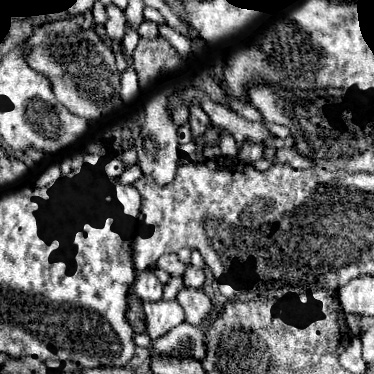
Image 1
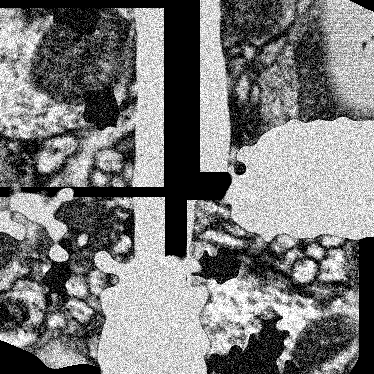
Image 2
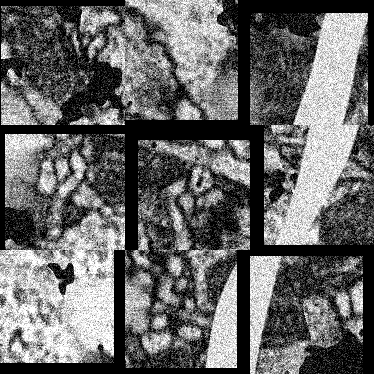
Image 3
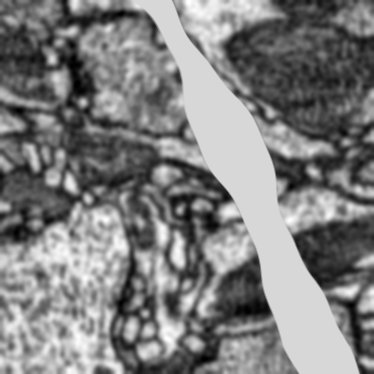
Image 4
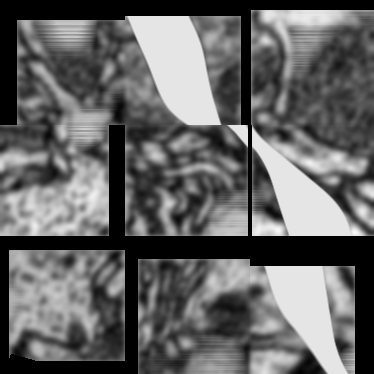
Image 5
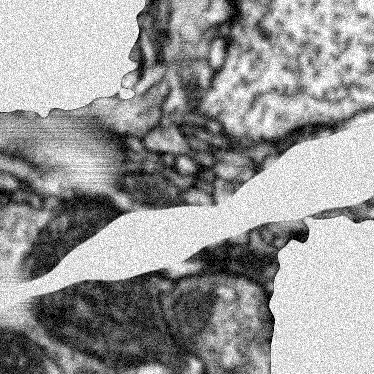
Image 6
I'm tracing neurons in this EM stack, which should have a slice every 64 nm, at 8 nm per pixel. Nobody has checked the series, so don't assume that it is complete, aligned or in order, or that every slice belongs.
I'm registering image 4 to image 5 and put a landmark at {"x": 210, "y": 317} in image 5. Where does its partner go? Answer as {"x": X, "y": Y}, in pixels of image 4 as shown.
{"x": 235, "y": 298}

